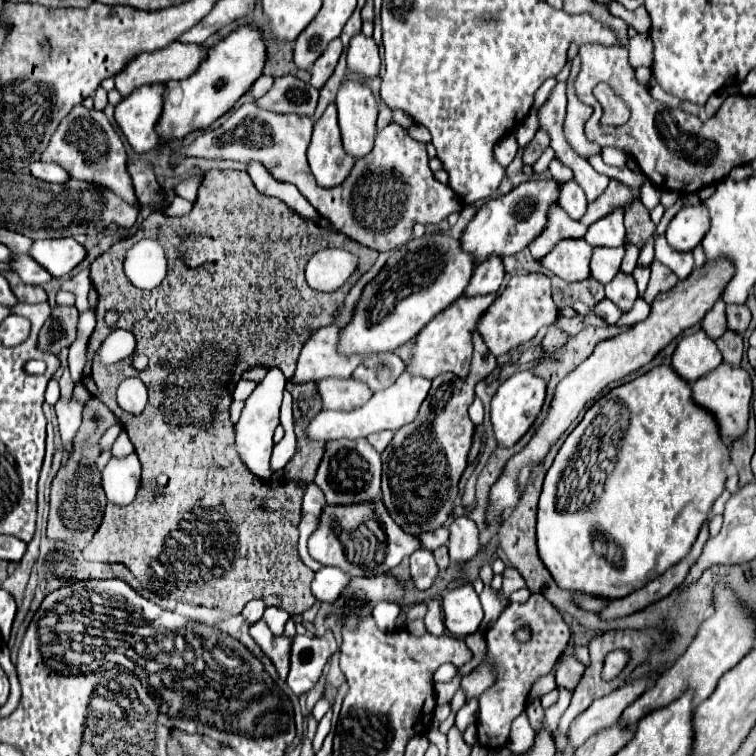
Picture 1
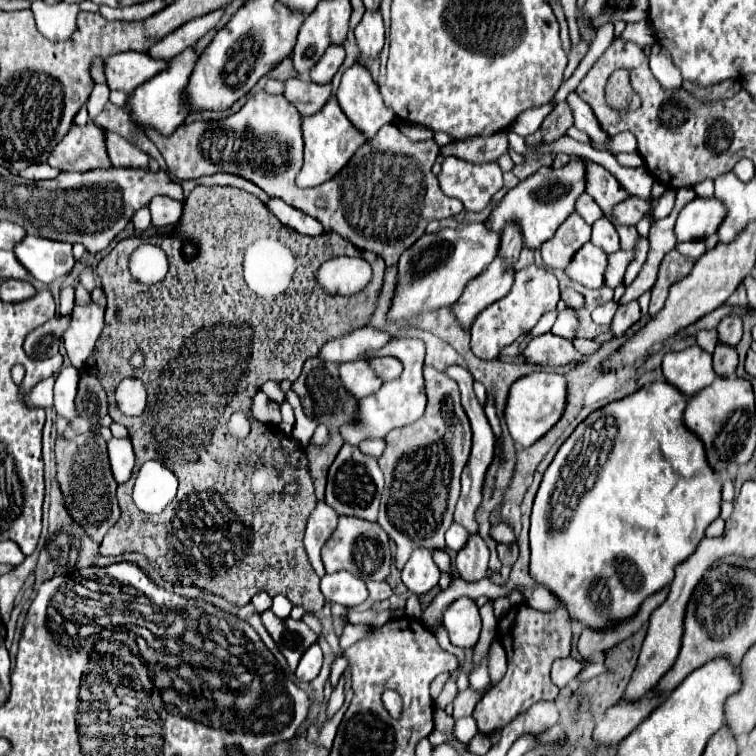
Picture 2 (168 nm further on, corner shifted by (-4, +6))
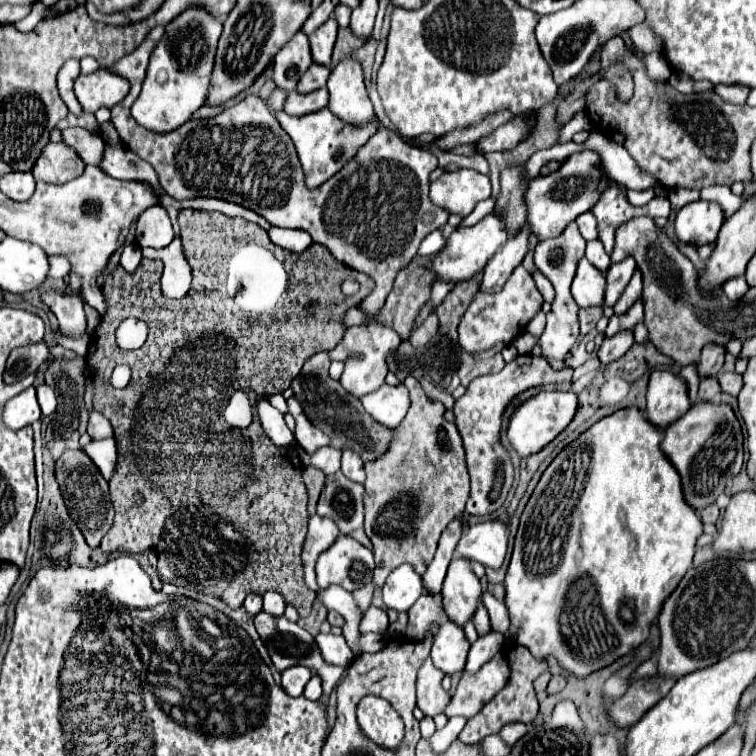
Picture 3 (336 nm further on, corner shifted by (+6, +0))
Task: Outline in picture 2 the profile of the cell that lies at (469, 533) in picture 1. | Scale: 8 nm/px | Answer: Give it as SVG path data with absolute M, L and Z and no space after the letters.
M479 534L471 536L467 542L467 548L457 552L457 572L465 582L479 582L481 578L487 576L487 562L489 562L489 548L483 542Z

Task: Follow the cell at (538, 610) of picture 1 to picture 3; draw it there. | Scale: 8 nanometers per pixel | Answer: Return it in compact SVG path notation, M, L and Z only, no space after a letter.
M519 644L513 646L513 650L505 650L505 656L511 660L511 676L509 676L509 682L505 684L505 688L493 700L489 700L473 718L467 720L463 732L459 734L459 740L463 744L479 744L481 738L485 738L489 734L497 734L503 724L507 724L507 722L527 722L529 724L539 714L539 700L537 700L537 694L535 694L535 688L533 688L533 680L549 668L547 660L545 658L541 658L541 660L535 658L529 652L529 648L525 650Z

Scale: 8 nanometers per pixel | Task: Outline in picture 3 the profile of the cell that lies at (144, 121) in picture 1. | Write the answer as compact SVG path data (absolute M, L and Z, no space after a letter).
M189 8L167 24L167 32L153 50L149 70L139 98L131 106L131 116L151 132L171 132L183 126L191 114L205 104L213 54L221 36L221 22L201 8Z

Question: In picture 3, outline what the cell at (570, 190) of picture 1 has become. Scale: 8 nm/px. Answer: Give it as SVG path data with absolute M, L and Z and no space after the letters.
M591 212L579 214L579 216L575 218L575 222L577 222L577 226L579 226L579 230L581 230L581 234L583 234L585 240L597 238L597 222L595 222L595 216L593 216Z

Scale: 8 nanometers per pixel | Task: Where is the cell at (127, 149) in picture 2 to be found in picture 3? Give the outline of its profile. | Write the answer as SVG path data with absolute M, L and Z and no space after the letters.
M65 128L63 142L73 146L73 150L77 150L77 154L83 158L85 164L91 166L101 164L105 142L97 132L91 132L87 128Z

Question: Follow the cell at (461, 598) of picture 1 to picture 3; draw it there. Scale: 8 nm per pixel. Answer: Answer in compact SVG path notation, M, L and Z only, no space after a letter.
M445 620L433 640L431 658L437 668L441 668L445 674L461 672L465 668L467 652L469 652L469 640L465 638L465 632L459 624L453 620Z

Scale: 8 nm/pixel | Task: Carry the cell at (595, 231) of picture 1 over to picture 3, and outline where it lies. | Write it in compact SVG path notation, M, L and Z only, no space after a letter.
M599 238L587 242L585 256L587 256L587 260L589 260L595 268L599 268L601 272L605 272L605 270L609 268L609 264L611 264L611 258L609 258L609 254L603 250L603 244L601 244Z

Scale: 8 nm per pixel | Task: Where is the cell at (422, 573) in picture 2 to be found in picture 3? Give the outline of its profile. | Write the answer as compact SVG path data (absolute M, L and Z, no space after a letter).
M411 564L397 566L383 584L383 602L387 608L407 612L425 590L423 576Z

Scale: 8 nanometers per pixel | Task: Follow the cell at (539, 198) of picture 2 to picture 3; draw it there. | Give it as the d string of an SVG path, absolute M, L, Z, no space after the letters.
M593 152L571 154L557 172L529 180L529 186L525 190L529 232L535 234L539 240L559 236L565 226L577 218L577 214L591 210L593 202L597 202L599 192L609 188L609 182L611 180L601 170L601 162L597 162L597 154Z

